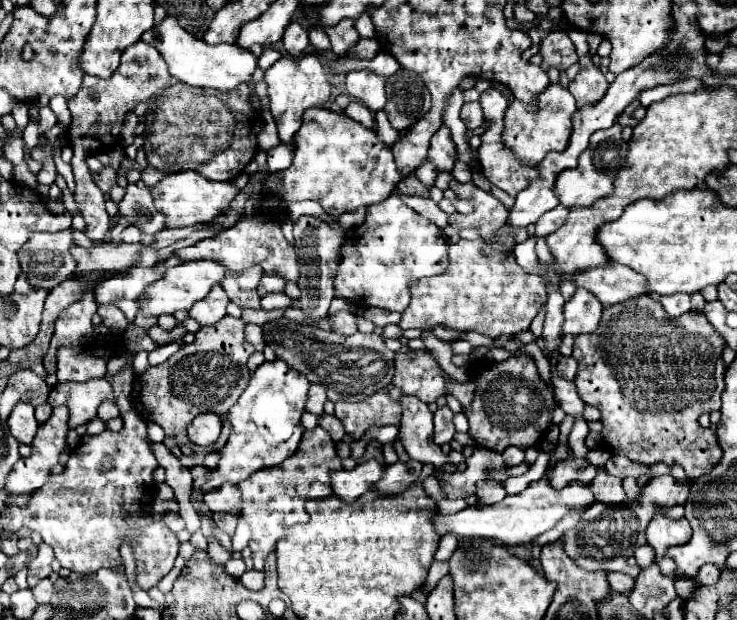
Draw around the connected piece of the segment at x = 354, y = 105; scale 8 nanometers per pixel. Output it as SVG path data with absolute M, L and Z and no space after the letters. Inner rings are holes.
M352 101L352 103L348 105L348 109L346 109L346 115L352 117L354 121L362 123L362 125L368 127L368 129L374 129L374 117L372 117L372 113L370 113L366 107L362 107L362 103Z

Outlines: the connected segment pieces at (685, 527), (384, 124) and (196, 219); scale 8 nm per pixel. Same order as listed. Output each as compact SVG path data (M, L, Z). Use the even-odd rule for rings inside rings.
M656 513L646 529L648 545L656 551L656 563L662 567L662 573L674 571L674 561L666 559L664 553L668 547L682 545L690 539L690 523L682 517L678 521L668 519L664 513Z
M384 110L375 113L375 121L379 140L383 144L392 147L398 140L397 134L398 137L400 134L390 125Z
M180 171L166 175L158 185L150 187L156 209L166 217L166 227L188 227L206 223L222 213L222 209L236 197L238 189L232 183L210 183L196 171Z

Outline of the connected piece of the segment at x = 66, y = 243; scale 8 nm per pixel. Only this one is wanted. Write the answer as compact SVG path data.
M72 231L34 233L18 251L22 273L36 289L54 289L74 275L74 259L70 255Z

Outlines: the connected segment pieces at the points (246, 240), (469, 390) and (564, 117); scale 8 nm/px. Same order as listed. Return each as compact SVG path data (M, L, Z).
M244 217L234 227L220 231L216 237L204 239L192 247L180 249L178 257L182 259L182 263L212 259L216 263L222 263L228 271L244 271L246 267L258 263L270 275L280 275L288 281L298 281L298 261L296 261L294 249L282 237L280 225L278 223L262 223L258 217Z
M444 377L444 381L446 381L446 395L456 397L460 401L460 405L464 407L464 411L468 411L470 405L472 405L474 393L476 393L476 383L474 381L470 381L470 383L454 383L448 377Z
M550 83L542 95L538 95L538 111L530 113L526 105L514 101L504 117L504 133L502 143L510 149L524 165L538 165L548 151L564 151L568 147L570 131L572 131L572 113L576 111L576 101L566 87L560 83Z

